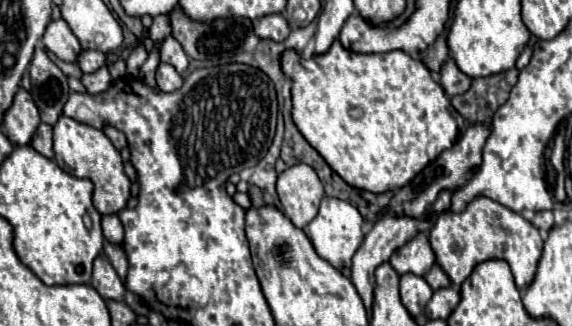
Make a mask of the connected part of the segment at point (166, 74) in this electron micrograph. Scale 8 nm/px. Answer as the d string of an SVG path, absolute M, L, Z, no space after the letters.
M159 63L155 79L157 79L157 87L163 89L165 93L175 91L175 89L179 89L179 85L183 85L181 75L169 63Z

